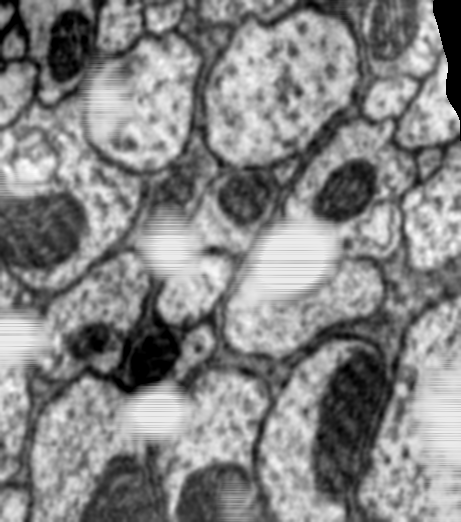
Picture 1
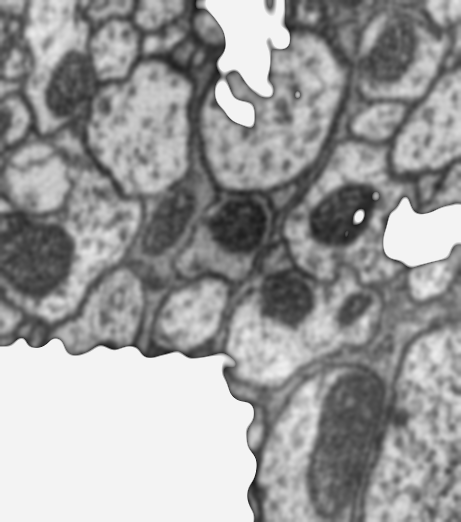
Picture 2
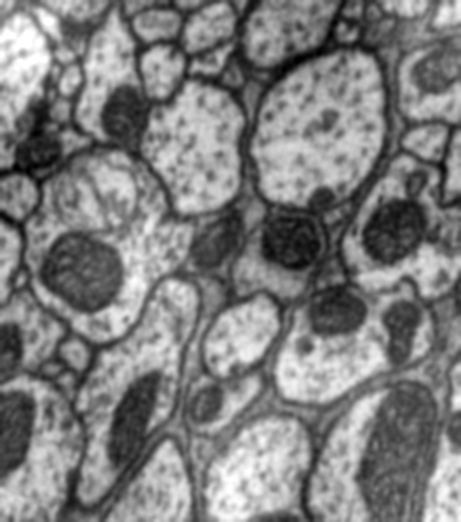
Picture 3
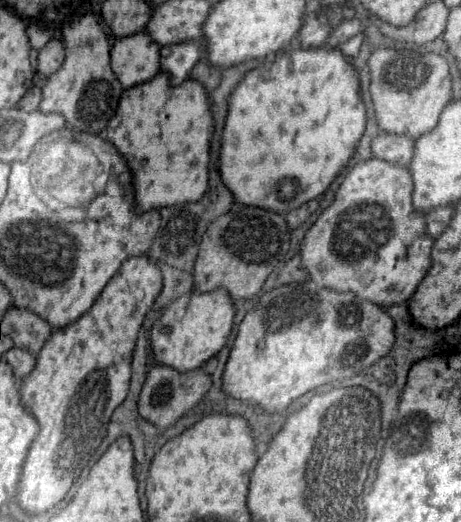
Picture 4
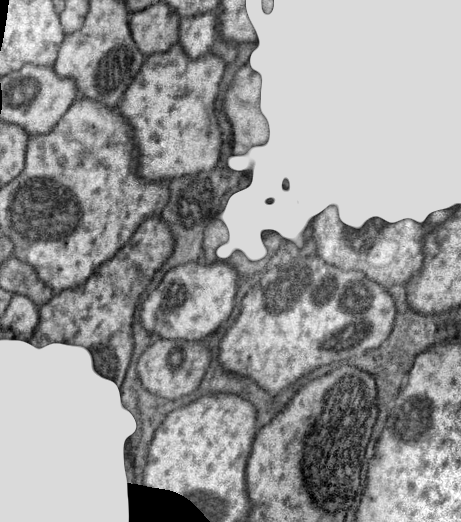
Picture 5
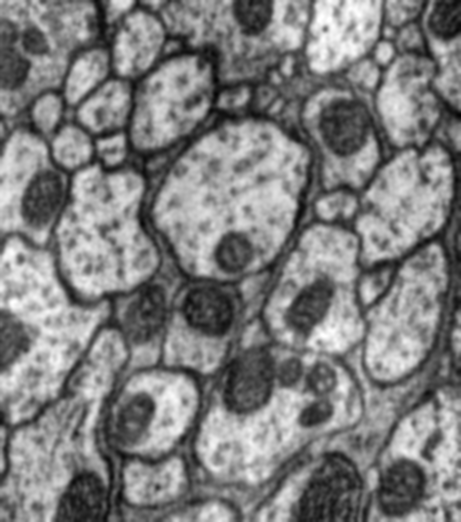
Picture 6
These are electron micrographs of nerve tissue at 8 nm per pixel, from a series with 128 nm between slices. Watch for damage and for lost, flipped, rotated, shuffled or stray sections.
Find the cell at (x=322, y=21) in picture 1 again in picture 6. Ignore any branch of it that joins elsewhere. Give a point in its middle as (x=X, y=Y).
(x=231, y=200)

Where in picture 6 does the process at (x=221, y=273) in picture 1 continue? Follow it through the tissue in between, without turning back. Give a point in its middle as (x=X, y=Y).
(x=155, y=410)

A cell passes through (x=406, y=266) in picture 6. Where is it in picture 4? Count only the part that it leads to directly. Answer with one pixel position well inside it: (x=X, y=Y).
(x=460, y=254)

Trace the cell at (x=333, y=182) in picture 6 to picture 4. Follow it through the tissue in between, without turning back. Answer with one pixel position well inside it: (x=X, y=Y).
(x=408, y=88)

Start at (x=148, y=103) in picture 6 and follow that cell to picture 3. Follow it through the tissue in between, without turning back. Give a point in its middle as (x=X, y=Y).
(x=292, y=20)

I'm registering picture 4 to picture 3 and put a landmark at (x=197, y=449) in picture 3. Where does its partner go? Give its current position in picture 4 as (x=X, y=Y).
(x=155, y=431)

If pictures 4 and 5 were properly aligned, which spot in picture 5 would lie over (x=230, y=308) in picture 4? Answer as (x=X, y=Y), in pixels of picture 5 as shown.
(x=246, y=274)

